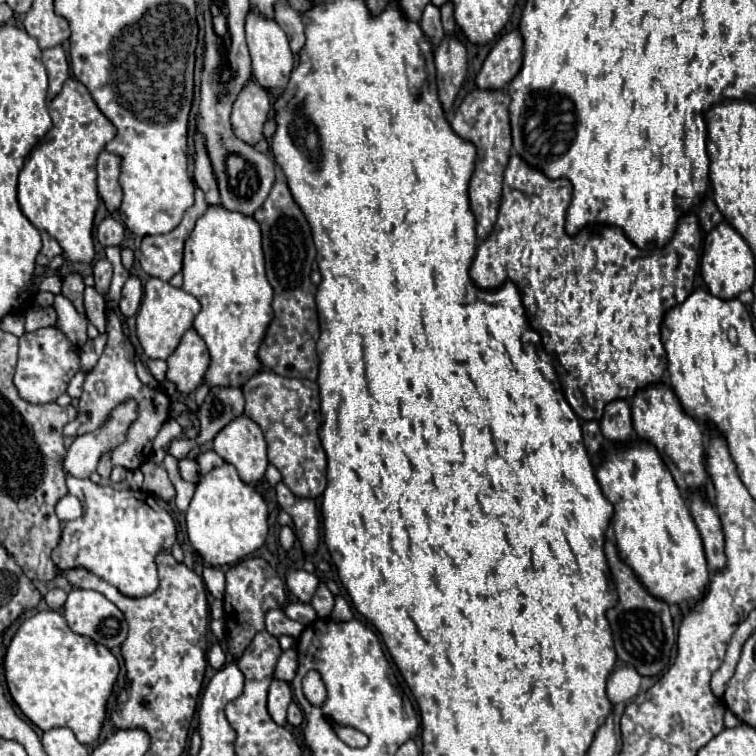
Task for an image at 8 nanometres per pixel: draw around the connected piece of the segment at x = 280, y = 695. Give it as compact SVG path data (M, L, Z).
M274 679L270 685L270 691L268 691L268 711L270 711L270 717L278 725L286 723L286 709L290 705L290 701L292 701L290 685L286 681Z

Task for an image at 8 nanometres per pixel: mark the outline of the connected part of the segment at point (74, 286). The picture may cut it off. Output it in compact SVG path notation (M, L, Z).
M68 275L62 281L62 295L66 295L66 299L70 299L76 307L78 313L84 315L84 303L82 303L82 295L84 295L84 281L80 275Z

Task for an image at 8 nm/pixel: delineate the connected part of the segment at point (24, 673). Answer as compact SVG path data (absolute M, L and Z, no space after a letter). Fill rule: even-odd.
M48 609L24 619L6 651L4 669L12 699L36 727L42 731L70 727L86 745L98 739L120 665L110 649L72 633L62 613Z

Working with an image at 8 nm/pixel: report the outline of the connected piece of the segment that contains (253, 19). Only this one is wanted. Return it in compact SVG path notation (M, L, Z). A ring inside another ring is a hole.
M250 9L246 15L246 43L250 49L252 71L254 71L256 83L262 87L268 87L272 91L272 95L278 97L284 91L284 87L290 79L290 73L294 69L294 55L290 51L286 33L278 27L278 23L274 19L268 19Z

